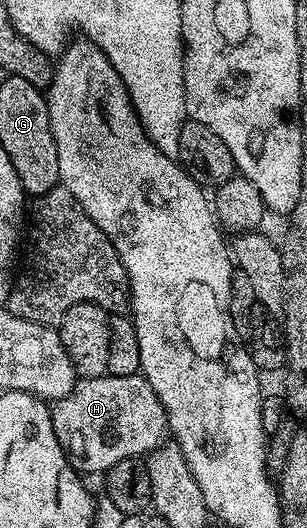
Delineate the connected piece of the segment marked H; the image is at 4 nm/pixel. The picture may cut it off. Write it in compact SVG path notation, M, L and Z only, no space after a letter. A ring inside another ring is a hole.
M140 373L130 377L114 377L107 374L96 379L81 378L76 384L76 389L65 399L51 404L50 412L54 433L68 455L68 460L80 473L106 473L111 467L118 465L118 461L147 456L149 451L161 446L169 434L168 414L164 412L154 389L150 389L147 379Z

